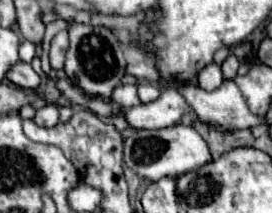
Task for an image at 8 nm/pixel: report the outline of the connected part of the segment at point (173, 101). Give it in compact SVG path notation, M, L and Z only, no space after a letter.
M167 87L157 101L127 109L125 119L135 129L161 129L175 125L189 111L191 105L183 99L183 95L175 87Z

